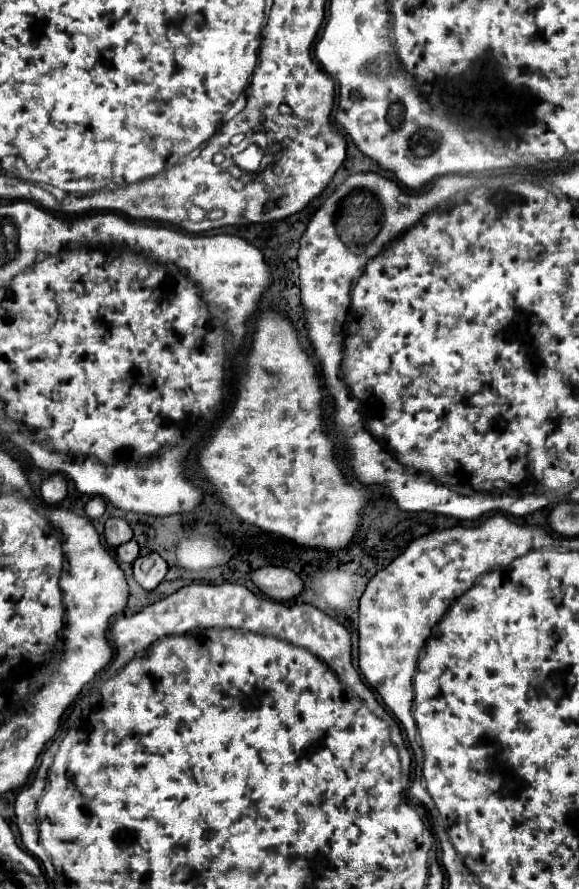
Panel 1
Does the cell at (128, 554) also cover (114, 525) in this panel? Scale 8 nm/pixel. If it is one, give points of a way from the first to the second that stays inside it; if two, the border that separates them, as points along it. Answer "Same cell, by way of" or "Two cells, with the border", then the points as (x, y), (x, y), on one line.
Two cells, with the border (116, 549), (118, 548), (118, 546), (121, 546), (126, 542), (130, 542), (130, 540), (133, 539)

